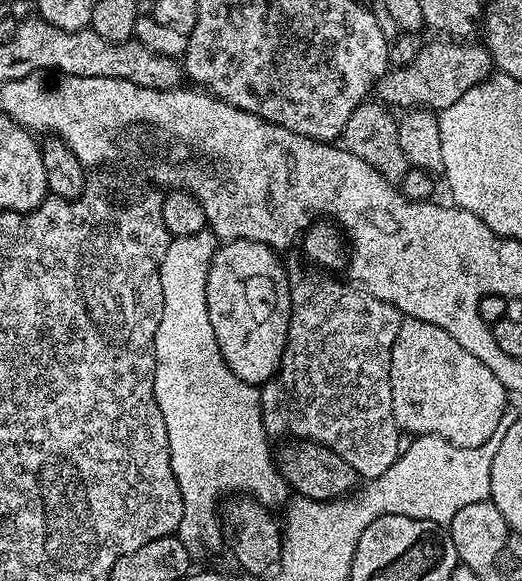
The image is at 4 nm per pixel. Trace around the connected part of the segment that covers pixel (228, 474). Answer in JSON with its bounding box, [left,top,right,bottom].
[155,228,289,559]

